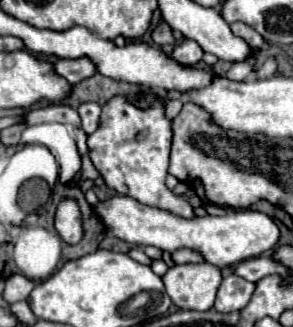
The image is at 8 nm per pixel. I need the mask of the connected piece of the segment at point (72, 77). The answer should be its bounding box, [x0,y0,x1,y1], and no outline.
[52,56,96,84]

